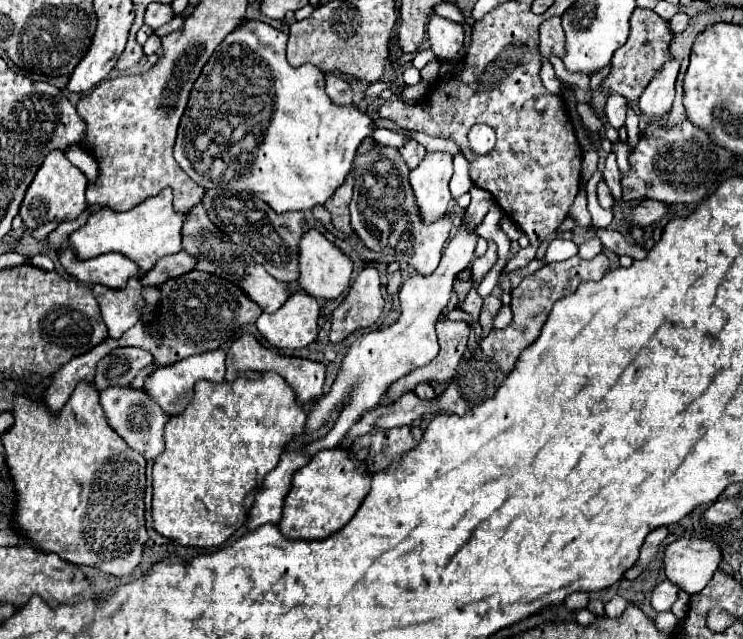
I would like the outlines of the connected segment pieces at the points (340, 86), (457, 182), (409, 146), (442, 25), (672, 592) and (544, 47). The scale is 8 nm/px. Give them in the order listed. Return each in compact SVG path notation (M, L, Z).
M325 76L325 84L327 84L325 92L333 100L333 104L337 104L337 106L349 106L349 104L353 104L351 86L345 80L335 78L335 76Z
M457 154L455 172L453 172L453 186L451 186L453 198L461 198L463 194L467 194L471 190L471 186L473 186L473 182L467 174L467 160L461 154Z
M407 142L405 146L401 146L399 148L399 152L401 152L401 156L403 156L403 160L405 160L405 164L409 166L409 170L413 170L413 168L417 168L417 164L425 158L425 148L419 144L419 142Z
M433 14L427 24L427 34L429 34L431 50L435 52L437 58L441 60L457 58L457 52L461 50L465 38L461 24Z
M661 582L655 590L653 590L653 596L651 596L651 606L657 610L657 612L663 612L663 610L671 610L673 602L677 600L679 596L679 586L673 584L673 582Z
M553 16L549 20L545 20L539 28L541 32L541 42L539 42L539 52L541 56L549 58L549 54L557 54L563 56L565 54L565 36L563 36L563 28L561 28L561 18Z

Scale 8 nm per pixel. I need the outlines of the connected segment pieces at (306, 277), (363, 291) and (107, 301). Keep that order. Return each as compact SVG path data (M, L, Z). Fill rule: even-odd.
M311 228L309 232L305 232L299 240L299 286L315 296L315 298L337 298L341 296L347 286L349 286L349 278L353 272L353 262L347 254L343 254L335 244L331 244L319 230Z
M365 268L359 272L345 300L333 310L329 342L341 342L351 332L369 328L377 322L383 310L381 282L375 268Z
M129 280L125 290L111 290L107 286L93 286L93 296L99 302L103 322L107 324L109 336L119 338L125 330L135 326L137 320L157 310L159 290L143 286L141 280Z

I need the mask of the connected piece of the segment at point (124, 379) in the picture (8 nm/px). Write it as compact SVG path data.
M117 348L97 364L95 386L105 390L109 386L123 386L133 382L137 372L153 362L153 356L143 348Z

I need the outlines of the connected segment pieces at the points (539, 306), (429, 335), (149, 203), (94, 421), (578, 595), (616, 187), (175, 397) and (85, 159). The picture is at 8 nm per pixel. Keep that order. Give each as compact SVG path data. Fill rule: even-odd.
M605 254L595 256L593 260L583 260L579 256L569 258L565 262L551 262L547 266L543 266L541 270L533 272L531 276L523 278L521 284L511 292L511 310L513 310L513 322L507 328L491 328L491 332L481 340L481 350L483 354L493 360L493 364L497 364L497 368L501 368L501 372L511 374L519 354L539 336L553 304L557 300L561 300L563 296L569 296L575 292L575 288L585 282L585 280L601 280L603 274L609 268L609 260Z
M463 220L457 228L457 234L449 240L437 270L431 276L411 276L403 282L403 286L399 290L399 300L401 300L399 320L393 326L385 328L383 332L367 332L351 344L347 356L343 358L341 370L331 386L331 392L325 394L323 398L319 398L309 408L305 430L299 436L295 436L291 442L287 442L285 452L301 452L305 456L315 456L319 450L335 448L343 440L343 436L351 430L351 426L365 412L373 410L379 404L379 400L389 384L403 378L411 370L429 364L437 356L439 342L437 342L437 334L435 334L435 322L439 320L443 308L449 304L453 280L455 280L457 272L461 272L473 260L477 240L479 240L477 226L469 228L469 224ZM333 410L339 410L339 416L337 416L333 428L329 428L329 432L325 436L313 440L311 434L321 430L329 422L329 416L333 414Z
M165 188L161 190L157 196L151 196L149 200L143 200L141 204L137 204L135 208L127 210L127 212L117 212L111 208L99 208L97 212L93 212L85 226L81 226L79 230L75 230L69 236L69 248L75 252L77 260L89 260L101 254L109 254L109 252L119 252L123 256L127 256L129 260L133 260L141 274L149 272L155 262L163 256L181 252L181 224L185 222L185 214L177 214L173 212L173 204L171 204L173 196L171 190Z
M77 384L65 408L53 416L45 408L45 400L31 398L27 392L13 396L13 426L3 432L7 466L13 474L17 488L17 528L29 534L29 540L43 552L55 552L73 564L97 566L113 576L129 576L141 562L145 532L145 458L131 450L105 420L99 404L97 388L93 384Z
M573 592L571 596L567 596L565 604L569 606L569 610L575 610L575 608L585 608L587 600L589 600L587 592Z
M610 152L605 161L603 180L606 182L614 199L618 200L622 196L621 173L619 171L616 154Z
M213 350L213 352L205 352L199 356L189 356L185 360L179 360L177 364L171 366L159 366L145 382L143 390L169 414L181 414L185 410L185 406L191 402L193 398L193 386L199 380L211 380L211 382L223 382L225 380L225 352L223 350Z
M69 148L69 152L65 152L65 156L71 164L81 168L89 180L93 180L97 176L97 162L89 154L85 154L81 148Z

